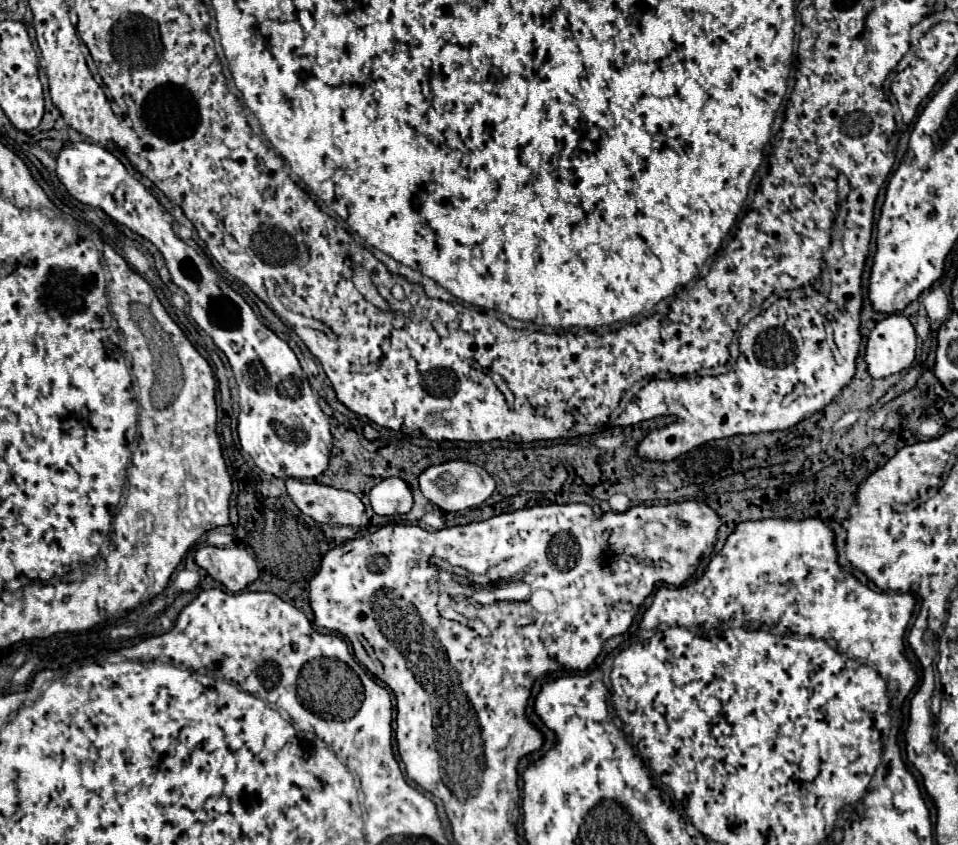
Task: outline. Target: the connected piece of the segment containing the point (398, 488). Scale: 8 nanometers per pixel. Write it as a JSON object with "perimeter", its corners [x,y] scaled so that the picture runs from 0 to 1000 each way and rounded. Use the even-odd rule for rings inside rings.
{"perimeter":[[[406,564],[391,574],[385,583],[387,600],[394,609],[421,609],[431,600],[431,586],[421,567]]]}

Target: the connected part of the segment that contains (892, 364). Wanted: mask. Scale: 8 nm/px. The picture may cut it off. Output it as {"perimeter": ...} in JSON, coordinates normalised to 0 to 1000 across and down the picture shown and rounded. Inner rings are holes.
{"perimeter":[[[941,370],[926,373],[907,396],[903,430],[913,449],[928,446],[955,427],[957,396],[949,375]]]}

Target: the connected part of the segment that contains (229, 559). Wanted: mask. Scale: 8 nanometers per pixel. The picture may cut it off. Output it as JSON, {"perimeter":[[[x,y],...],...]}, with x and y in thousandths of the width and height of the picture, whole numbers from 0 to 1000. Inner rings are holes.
{"perimeter":[[[210,647],[204,654],[204,664],[239,699],[254,699],[270,685],[264,657],[252,647]]]}

